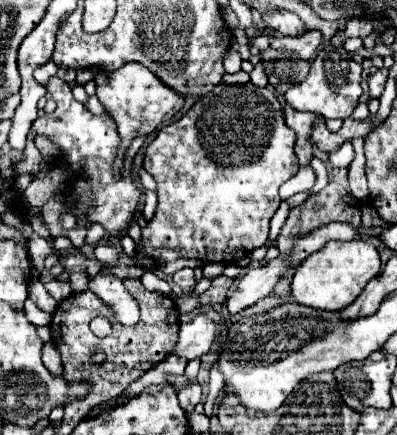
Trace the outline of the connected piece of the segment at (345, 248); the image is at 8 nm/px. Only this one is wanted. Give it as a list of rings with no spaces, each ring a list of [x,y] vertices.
[[[363,238],[349,242],[331,240],[319,252],[313,252],[297,266],[291,278],[291,292],[299,304],[321,310],[343,310],[361,294],[369,280],[379,276],[379,272],[381,272],[379,252],[369,240]]]

